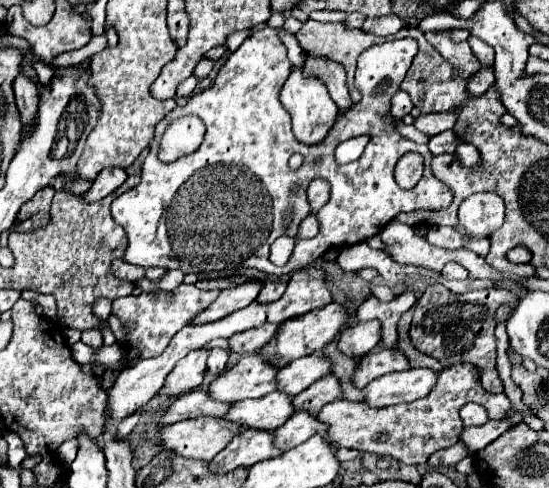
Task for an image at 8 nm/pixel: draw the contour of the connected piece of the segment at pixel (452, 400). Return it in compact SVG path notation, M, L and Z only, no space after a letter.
M464 363L464 365L452 365L448 369L438 371L438 383L426 397L418 401L392 405L384 409L370 409L366 403L360 403L360 401L352 403L352 401L338 399L320 409L318 421L328 425L326 439L334 443L334 449L342 449L342 447L358 449L374 455L390 455L408 465L420 465L420 463L426 463L434 451L440 451L458 443L458 435L464 427L458 413L460 413L460 407L470 401L484 405L490 420L501 420L507 411L512 409L512 403L508 401L504 393L493 394L484 391L476 375L476 367L470 363Z

